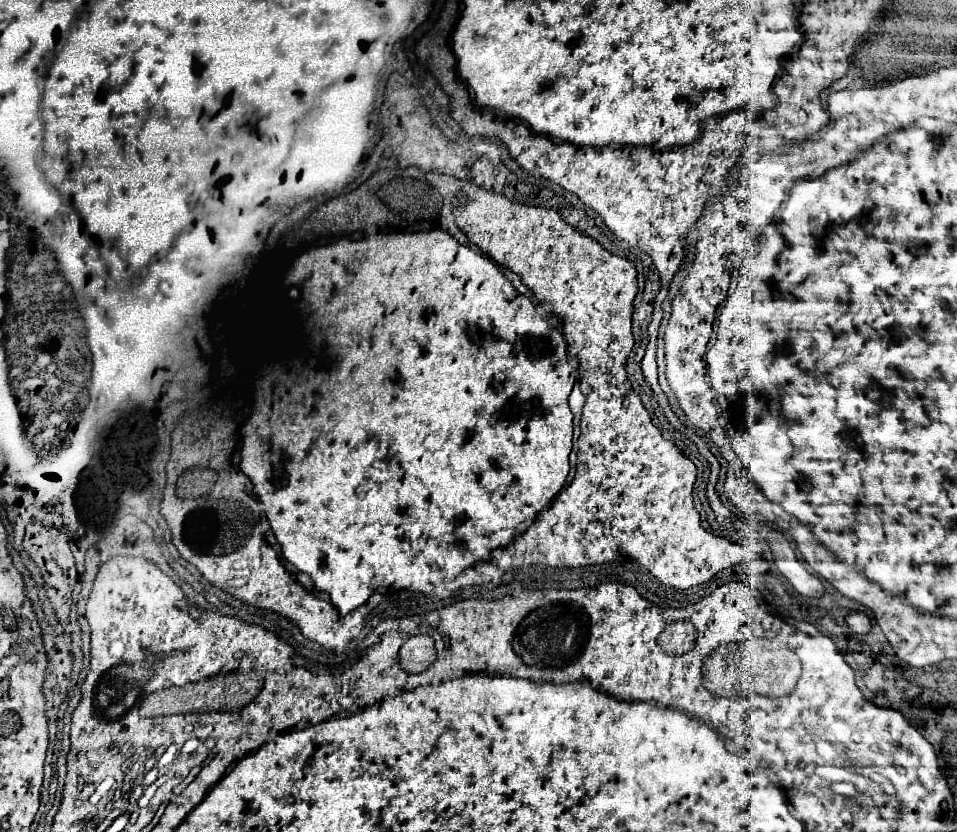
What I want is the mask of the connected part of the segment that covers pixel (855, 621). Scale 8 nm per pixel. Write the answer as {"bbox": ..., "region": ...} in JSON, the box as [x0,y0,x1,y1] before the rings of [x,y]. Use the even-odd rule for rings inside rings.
{"bbox":[847,611,871,635],"region":[[[855,611],[853,615],[849,615],[849,617],[847,617],[847,625],[849,625],[855,633],[859,633],[859,635],[865,635],[865,633],[871,629],[871,621],[869,621],[869,617],[867,617],[863,611]]]}

